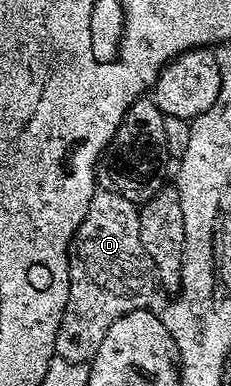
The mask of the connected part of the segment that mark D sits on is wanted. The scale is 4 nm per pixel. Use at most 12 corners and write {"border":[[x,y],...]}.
{"border":[[95,190],[70,241],[55,356],[89,364],[151,306],[138,207]]}

